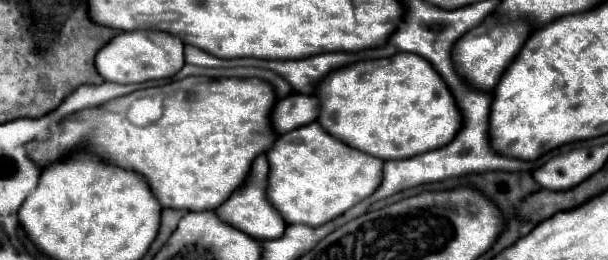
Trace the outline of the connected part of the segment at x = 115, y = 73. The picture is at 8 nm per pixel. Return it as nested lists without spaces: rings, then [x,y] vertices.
[[[137,30],[123,32],[107,42],[95,56],[95,68],[107,82],[115,84],[139,84],[147,80],[171,78],[183,68],[183,42],[177,36],[155,32],[155,30]]]

